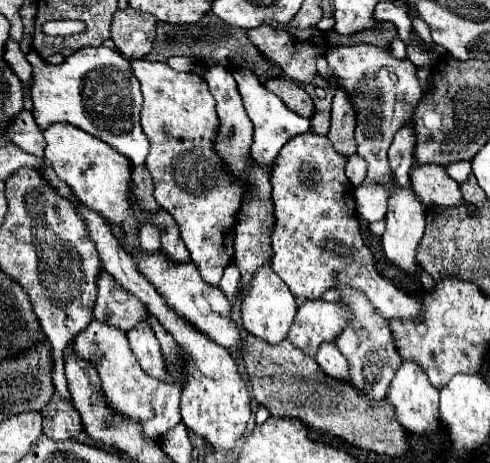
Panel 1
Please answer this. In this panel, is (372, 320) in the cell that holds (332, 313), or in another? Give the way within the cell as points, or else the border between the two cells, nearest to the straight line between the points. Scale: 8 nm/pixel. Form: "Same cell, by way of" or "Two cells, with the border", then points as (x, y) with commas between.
Two cells, with the border (335, 343), (353, 319), (349, 307), (340, 302)

